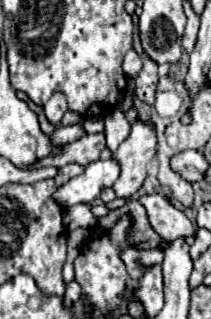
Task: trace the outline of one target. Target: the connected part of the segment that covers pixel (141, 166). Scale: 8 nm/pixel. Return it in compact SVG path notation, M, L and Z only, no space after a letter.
M142 118L132 122L130 136L118 146L114 158L120 162L120 178L114 182L118 198L130 198L136 194L146 178L148 162L156 156L156 132L150 122Z

